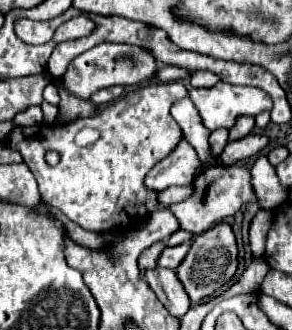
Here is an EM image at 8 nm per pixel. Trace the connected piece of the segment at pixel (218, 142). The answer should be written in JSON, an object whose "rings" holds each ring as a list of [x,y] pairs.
{"rings":[[[215,129],[209,137],[209,143],[211,143],[211,149],[213,149],[213,155],[219,157],[219,153],[223,151],[223,147],[227,145],[229,141],[229,131],[227,129]]]}

